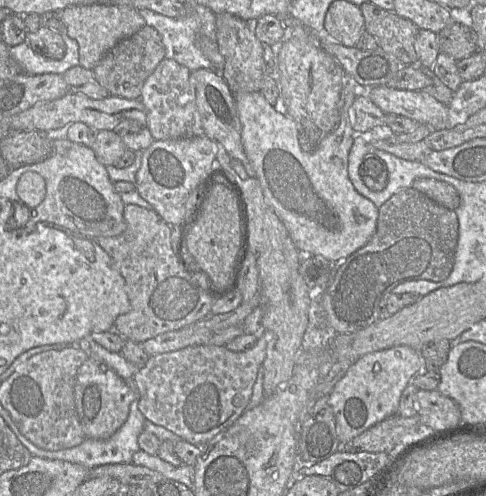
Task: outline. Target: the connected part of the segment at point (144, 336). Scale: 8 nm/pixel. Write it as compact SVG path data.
M135 204L124 206L123 218L127 223L123 233L95 240L111 258L113 268L124 278L130 302L129 312L116 318L113 330L125 340L142 343L212 315L213 303L224 295L215 291L206 273L183 265L177 247L172 247L170 225L154 210Z

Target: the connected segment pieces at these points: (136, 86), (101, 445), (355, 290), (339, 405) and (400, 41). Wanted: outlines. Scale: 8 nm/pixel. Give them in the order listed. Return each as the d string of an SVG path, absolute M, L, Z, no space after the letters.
M144 25L131 36L116 43L92 71L95 79L110 95L133 100L140 98L146 79L165 58L165 49L159 33L155 28Z
M132 378L124 379L125 382L135 392L135 399L132 401L129 409L129 415L126 422L108 439L100 440L93 438L86 438L81 444L57 451L50 451L38 448L29 439L27 439L20 431L14 432L18 440L22 445L29 450L32 456L50 460L64 460L71 463L76 463L85 466L88 469L92 469L106 464L126 464L132 463L133 455L140 450L138 444L138 437L144 430L145 416L141 413L138 407L139 403L139 391L136 383Z
M408 188L394 194L390 199L388 199L383 205L379 207L376 231L372 236L372 238L370 239L370 241L344 260L344 263L339 267L334 277L334 280L321 295L321 307L326 314L326 319L329 325L331 326L333 332L338 335L354 333L362 329L365 329L374 324L375 322L377 322L378 320L380 320L381 299L389 295L396 286L402 283L413 280L430 280L433 282L440 282L445 280L450 275L454 267L458 238L459 238L459 222L455 210L450 210L437 204L428 196L426 196L425 194L419 192L414 188Z
M396 346L368 353L355 361L349 367L345 376L335 385L328 399L328 403L333 410L337 438L340 444L350 442L372 426L391 416L397 415L403 390L407 387L413 376L422 372L424 366L425 362L419 351L408 346Z
M370 2L361 4L364 30L377 41L378 47L394 55L404 64L418 64L414 48L419 31L412 21Z

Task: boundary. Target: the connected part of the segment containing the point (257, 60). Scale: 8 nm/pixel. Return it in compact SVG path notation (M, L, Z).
M224 12L216 15L215 25L216 41L225 60L221 75L232 94L260 91L263 79L263 44L255 36L252 22Z

